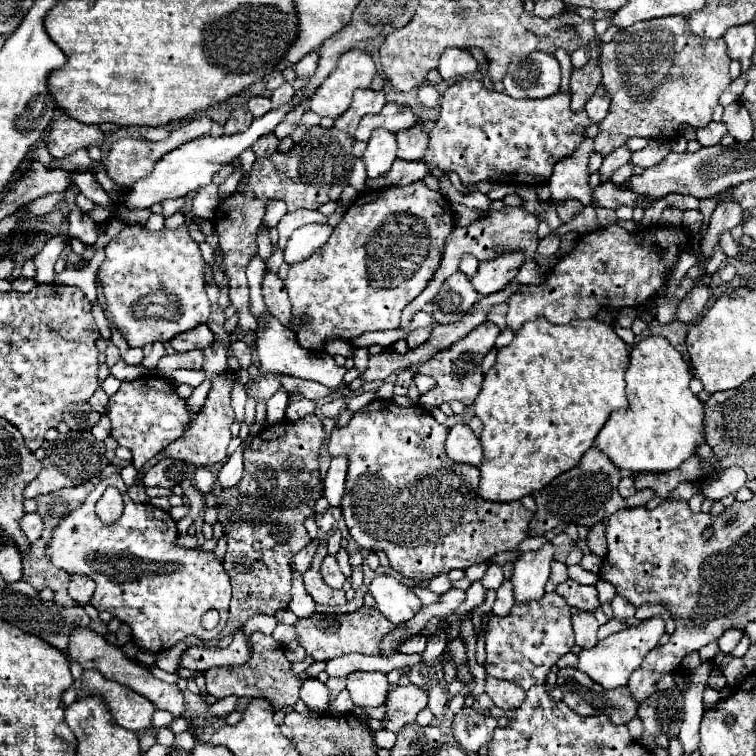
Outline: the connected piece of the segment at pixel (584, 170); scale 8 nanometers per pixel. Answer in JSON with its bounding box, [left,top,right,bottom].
[548,138,594,206]

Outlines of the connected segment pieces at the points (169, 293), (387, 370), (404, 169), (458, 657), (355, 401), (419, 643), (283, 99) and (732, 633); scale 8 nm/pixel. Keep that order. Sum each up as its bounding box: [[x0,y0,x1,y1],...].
[[100,226,210,348],[362,350,412,382],[368,160,428,188],[448,638,466,666],[348,392,378,412],[400,636,426,654],[272,82,294,108],[718,630,742,654]]

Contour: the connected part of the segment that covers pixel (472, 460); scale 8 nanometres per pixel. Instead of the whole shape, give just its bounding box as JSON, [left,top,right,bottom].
[446,424,482,466]

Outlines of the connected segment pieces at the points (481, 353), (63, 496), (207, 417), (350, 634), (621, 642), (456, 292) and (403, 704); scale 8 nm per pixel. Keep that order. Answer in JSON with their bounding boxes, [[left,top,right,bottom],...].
[[420,320,500,410],[36,464,116,540],[164,372,234,466],[294,606,402,660],[578,616,664,688],[432,272,480,324],[384,684,428,732]]

